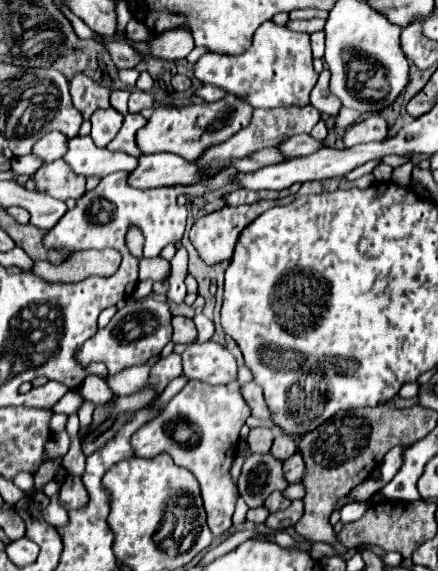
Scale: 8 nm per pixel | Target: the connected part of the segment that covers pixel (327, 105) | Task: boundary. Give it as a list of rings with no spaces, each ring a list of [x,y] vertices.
[[[324,67],[324,71],[322,71],[320,77],[318,77],[316,87],[312,89],[310,103],[312,103],[322,115],[328,115],[328,117],[336,117],[338,111],[342,109],[340,99],[330,91],[330,71],[328,71],[326,67]]]

